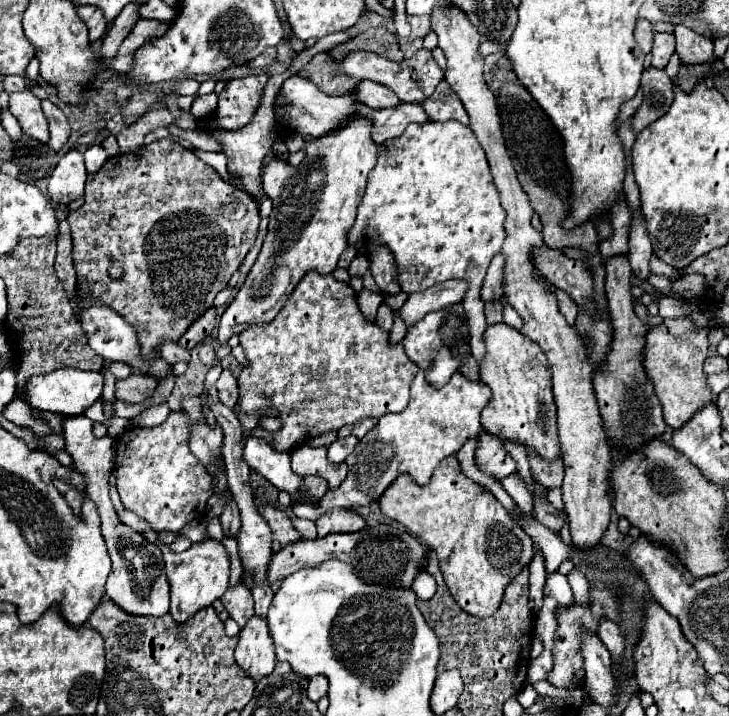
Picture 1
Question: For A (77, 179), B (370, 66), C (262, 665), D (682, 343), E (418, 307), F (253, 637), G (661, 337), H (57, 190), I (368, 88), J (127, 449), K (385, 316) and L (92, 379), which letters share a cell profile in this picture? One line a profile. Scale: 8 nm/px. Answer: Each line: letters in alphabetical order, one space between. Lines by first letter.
A H
B
C F
D G
E
I
J
K
L

